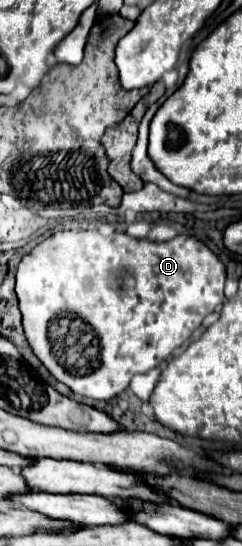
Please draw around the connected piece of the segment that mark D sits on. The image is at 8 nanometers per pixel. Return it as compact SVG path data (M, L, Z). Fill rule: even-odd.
M88 229L88 231L56 231L54 235L50 235L48 239L44 239L40 245L36 245L28 255L22 257L20 265L18 265L18 273L16 273L16 295L18 295L18 305L20 305L20 313L22 313L22 325L24 325L24 335L26 341L32 349L32 353L42 361L42 365L64 385L68 385L74 393L84 395L84 397L92 397L92 399L102 399L108 401L116 395L120 395L130 379L136 373L148 373L150 369L158 367L176 347L180 347L184 341L188 341L188 337L200 327L202 319L208 317L216 305L220 305L224 301L224 281L226 281L226 267L222 265L222 261L196 237L192 235L176 235L170 241L148 241L148 239L134 239L126 233L112 233L112 235L100 235L96 229ZM126 265L132 269L132 277L128 281L126 291L114 291L108 287L106 283L106 267L120 267Z

